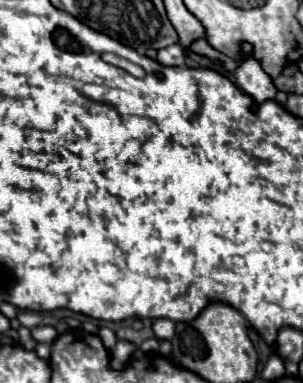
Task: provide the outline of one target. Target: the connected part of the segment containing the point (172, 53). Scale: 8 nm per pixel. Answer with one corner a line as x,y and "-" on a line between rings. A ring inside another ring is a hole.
180,44
166,46
166,48
158,50
156,60
158,60
162,66
184,66
184,50
182,50

